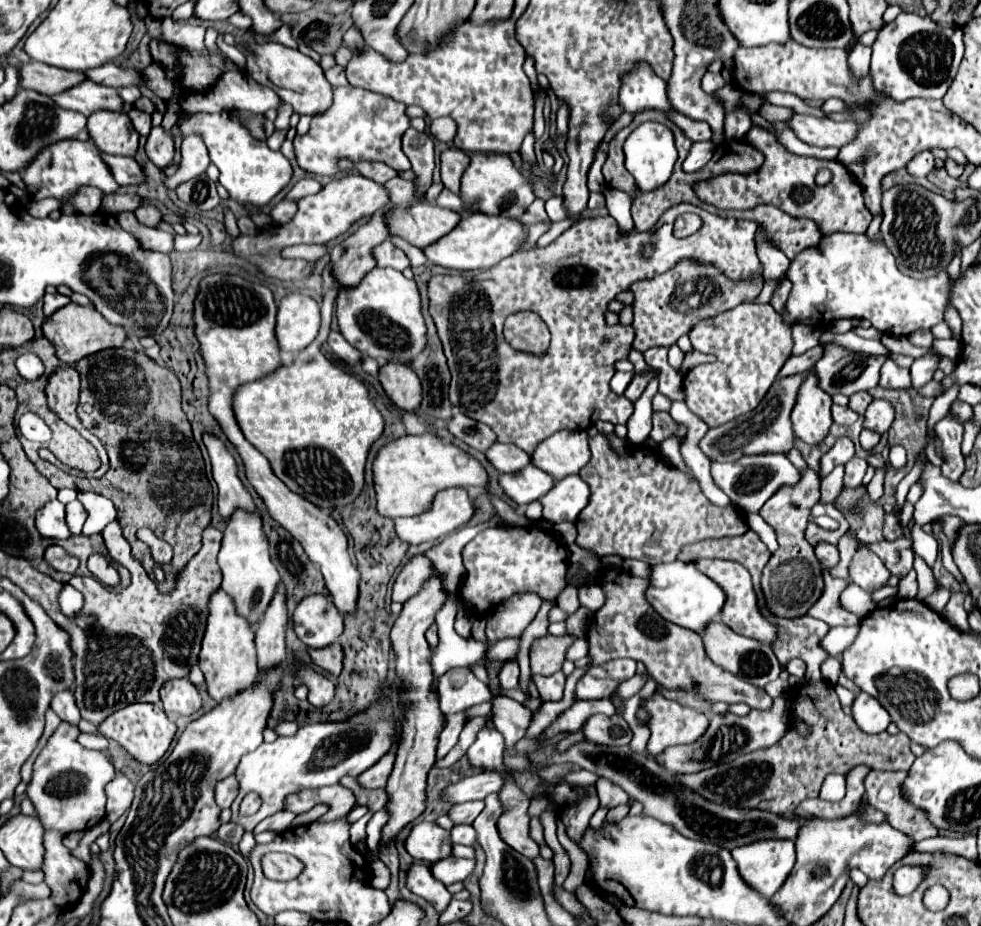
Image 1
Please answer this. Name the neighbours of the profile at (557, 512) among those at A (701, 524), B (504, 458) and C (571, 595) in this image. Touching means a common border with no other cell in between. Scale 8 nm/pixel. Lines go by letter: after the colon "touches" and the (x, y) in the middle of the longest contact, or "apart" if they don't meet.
A: touches (589, 497)
B: apart
C: apart

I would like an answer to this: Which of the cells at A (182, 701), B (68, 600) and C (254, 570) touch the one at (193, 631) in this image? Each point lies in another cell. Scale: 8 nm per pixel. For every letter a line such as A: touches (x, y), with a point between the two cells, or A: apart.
A: touches (171, 678)
B: touches (59, 602)
C: touches (221, 574)

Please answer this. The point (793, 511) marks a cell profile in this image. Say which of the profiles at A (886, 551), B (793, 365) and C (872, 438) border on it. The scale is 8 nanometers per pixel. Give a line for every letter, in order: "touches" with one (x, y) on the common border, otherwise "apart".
A: apart
B: apart
C: apart

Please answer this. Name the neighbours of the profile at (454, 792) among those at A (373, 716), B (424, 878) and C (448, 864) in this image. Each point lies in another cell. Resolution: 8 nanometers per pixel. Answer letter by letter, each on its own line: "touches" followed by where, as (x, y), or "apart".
A: apart
B: apart
C: apart

